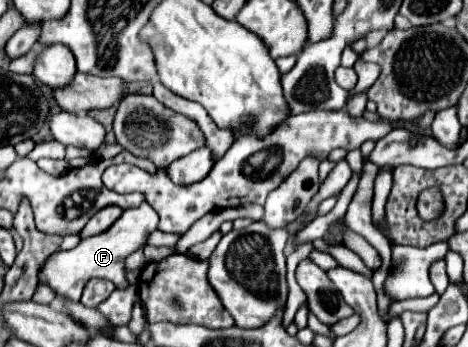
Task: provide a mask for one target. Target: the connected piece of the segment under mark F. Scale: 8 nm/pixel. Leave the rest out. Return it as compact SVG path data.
M142 202L136 208L124 210L122 216L114 222L114 226L110 230L102 232L100 236L82 240L76 248L72 248L68 252L52 254L40 272L40 282L50 284L58 296L68 296L70 300L80 300L82 288L86 286L86 282L90 278L106 278L106 280L114 282L116 288L124 288L124 286L128 286L128 282L124 278L126 256L130 252L138 250L140 246L144 246L148 234L152 230L156 230L156 226L158 226L158 214L148 202Z

